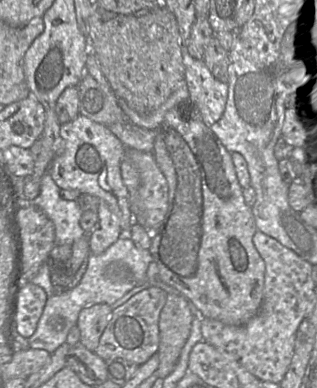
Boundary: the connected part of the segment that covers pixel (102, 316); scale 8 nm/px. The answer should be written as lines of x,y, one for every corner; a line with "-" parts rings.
100,303
83,308
79,312
77,326
80,329
80,343
88,350
97,348
99,339
111,316
111,305

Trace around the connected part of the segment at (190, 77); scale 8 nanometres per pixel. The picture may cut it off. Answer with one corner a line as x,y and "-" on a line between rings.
182,45
185,80
189,97
198,107
203,122
211,127
223,115
228,98
228,83
217,80
204,60
193,58
187,46

